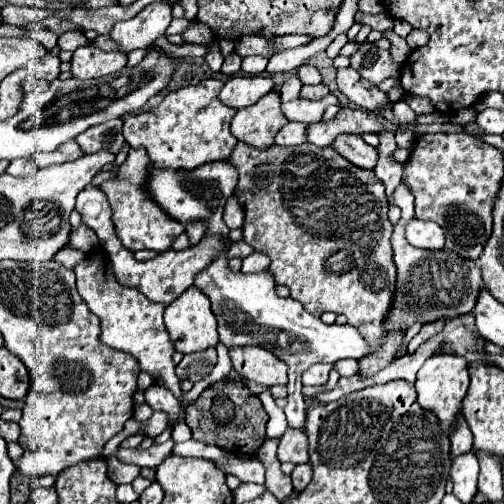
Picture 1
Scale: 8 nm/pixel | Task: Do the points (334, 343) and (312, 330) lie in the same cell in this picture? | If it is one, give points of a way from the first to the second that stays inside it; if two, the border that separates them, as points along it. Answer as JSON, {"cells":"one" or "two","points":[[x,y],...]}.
{"cells":"one","points":[[322,337]]}

